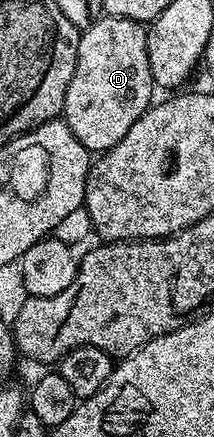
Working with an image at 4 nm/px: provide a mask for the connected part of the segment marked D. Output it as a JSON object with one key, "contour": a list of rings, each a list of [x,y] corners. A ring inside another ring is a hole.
{"contour":[[[101,17],[96,20],[94,25],[83,28],[80,40],[78,41],[78,53],[76,54],[76,68],[74,69],[74,77],[70,77],[70,85],[66,89],[66,101],[62,112],[63,122],[68,124],[70,133],[74,133],[74,137],[78,137],[80,144],[85,147],[89,153],[107,153],[112,150],[114,145],[118,145],[118,141],[122,141],[122,137],[126,137],[126,133],[130,133],[130,125],[134,125],[134,121],[138,121],[138,117],[142,117],[142,113],[147,111],[154,102],[154,84],[152,82],[152,74],[150,73],[150,57],[146,53],[146,45],[148,44],[148,33],[145,24],[135,23],[129,19],[113,19],[111,17]]]}

